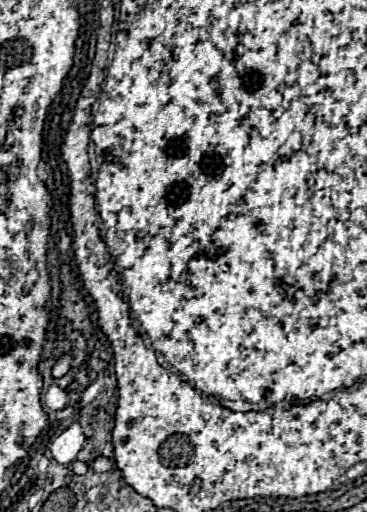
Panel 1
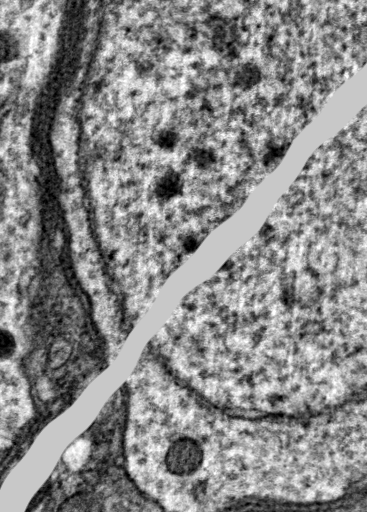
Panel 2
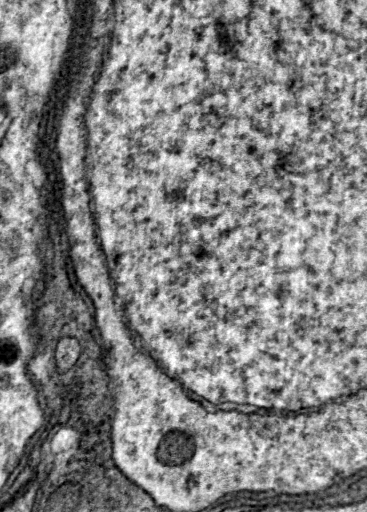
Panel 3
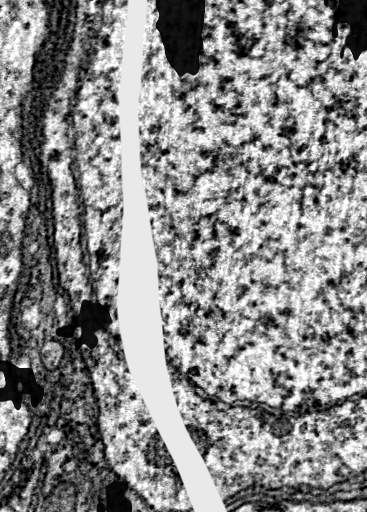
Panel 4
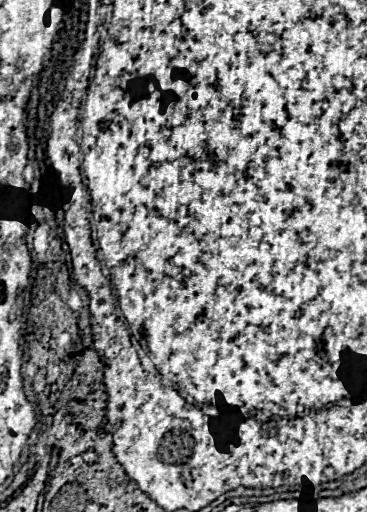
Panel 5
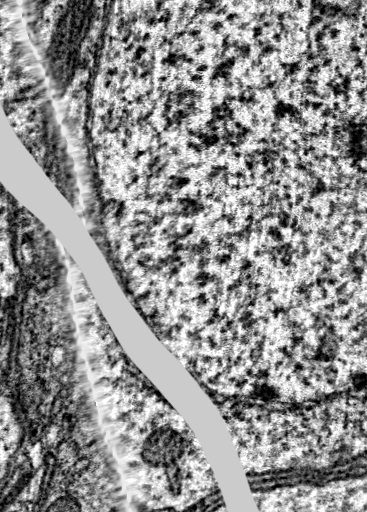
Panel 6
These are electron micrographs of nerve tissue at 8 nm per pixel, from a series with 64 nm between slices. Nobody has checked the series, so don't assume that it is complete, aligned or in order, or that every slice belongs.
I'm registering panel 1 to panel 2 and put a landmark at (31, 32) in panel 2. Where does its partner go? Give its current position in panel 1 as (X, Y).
(40, 39)

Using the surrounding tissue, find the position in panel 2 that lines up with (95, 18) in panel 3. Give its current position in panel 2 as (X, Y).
(84, 9)

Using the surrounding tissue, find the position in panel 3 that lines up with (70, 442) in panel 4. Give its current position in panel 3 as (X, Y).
(77, 441)

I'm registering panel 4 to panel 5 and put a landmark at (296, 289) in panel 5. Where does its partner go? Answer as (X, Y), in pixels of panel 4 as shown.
(305, 287)

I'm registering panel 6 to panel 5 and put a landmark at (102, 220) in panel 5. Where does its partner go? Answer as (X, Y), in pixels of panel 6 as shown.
(110, 208)

